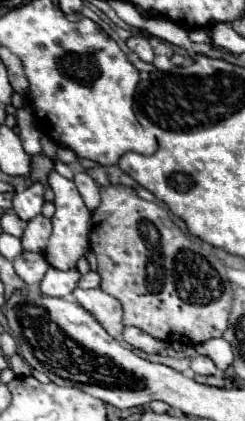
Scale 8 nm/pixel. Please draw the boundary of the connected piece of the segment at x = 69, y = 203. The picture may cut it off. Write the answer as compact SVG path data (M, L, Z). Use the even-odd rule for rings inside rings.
M52 171L52 179L50 179L50 185L55 195L54 205L56 205L56 215L52 217L52 235L48 239L48 245L44 249L44 259L54 267L54 269L60 269L60 271L66 271L66 269L74 269L78 259L84 255L84 249L88 247L88 227L90 227L90 211L86 209L78 189L76 189L76 183L54 173Z

